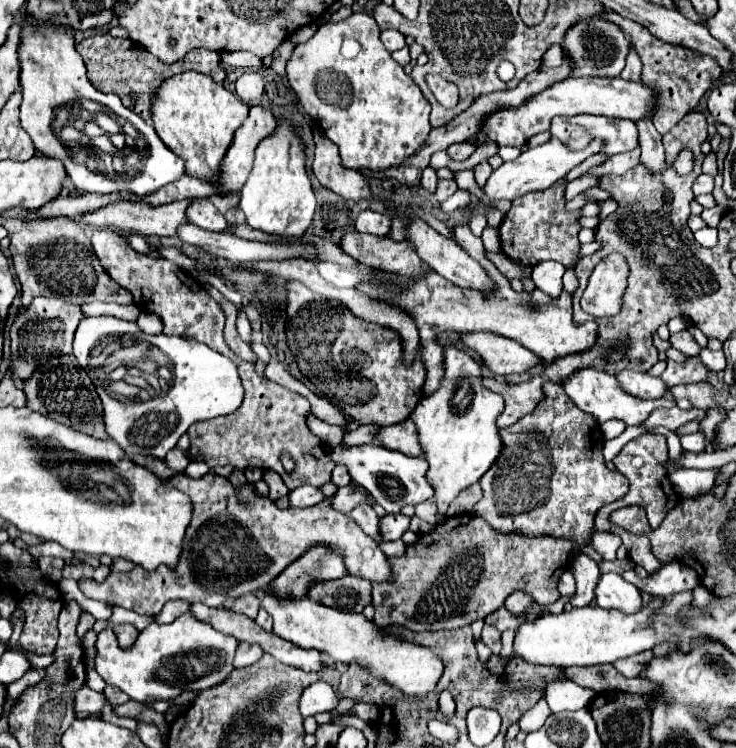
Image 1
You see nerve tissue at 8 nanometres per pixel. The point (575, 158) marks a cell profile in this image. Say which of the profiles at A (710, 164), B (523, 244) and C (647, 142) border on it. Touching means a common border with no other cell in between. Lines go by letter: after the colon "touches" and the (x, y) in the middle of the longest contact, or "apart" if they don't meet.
A: apart
B: touches (538, 190)
C: apart

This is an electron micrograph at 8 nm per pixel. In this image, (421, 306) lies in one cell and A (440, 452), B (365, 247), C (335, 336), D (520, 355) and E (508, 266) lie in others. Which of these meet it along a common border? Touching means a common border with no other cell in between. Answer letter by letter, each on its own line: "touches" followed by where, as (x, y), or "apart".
A: touches (444, 372)
B: touches (401, 273)
C: touches (425, 372)
D: touches (504, 337)
E: touches (496, 266)

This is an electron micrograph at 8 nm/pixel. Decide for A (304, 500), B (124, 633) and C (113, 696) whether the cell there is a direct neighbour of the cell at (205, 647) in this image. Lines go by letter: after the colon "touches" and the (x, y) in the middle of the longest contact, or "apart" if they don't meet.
A: apart
B: touches (130, 646)
C: touches (119, 689)

